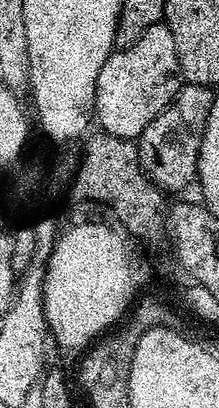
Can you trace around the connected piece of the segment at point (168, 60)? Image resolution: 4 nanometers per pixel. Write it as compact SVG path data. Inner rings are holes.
M161 22L150 26L138 42L129 48L116 48L106 58L96 83L94 120L99 131L124 140L135 141L170 106L182 87L178 54L174 50L174 34Z

